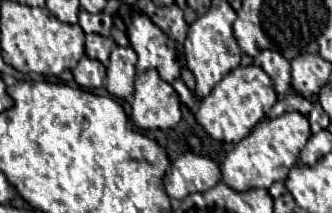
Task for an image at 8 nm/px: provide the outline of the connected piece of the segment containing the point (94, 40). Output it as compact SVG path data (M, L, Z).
M87 35L87 43L85 43L85 53L91 59L99 60L104 66L108 65L111 53L111 47L114 42L101 35Z

